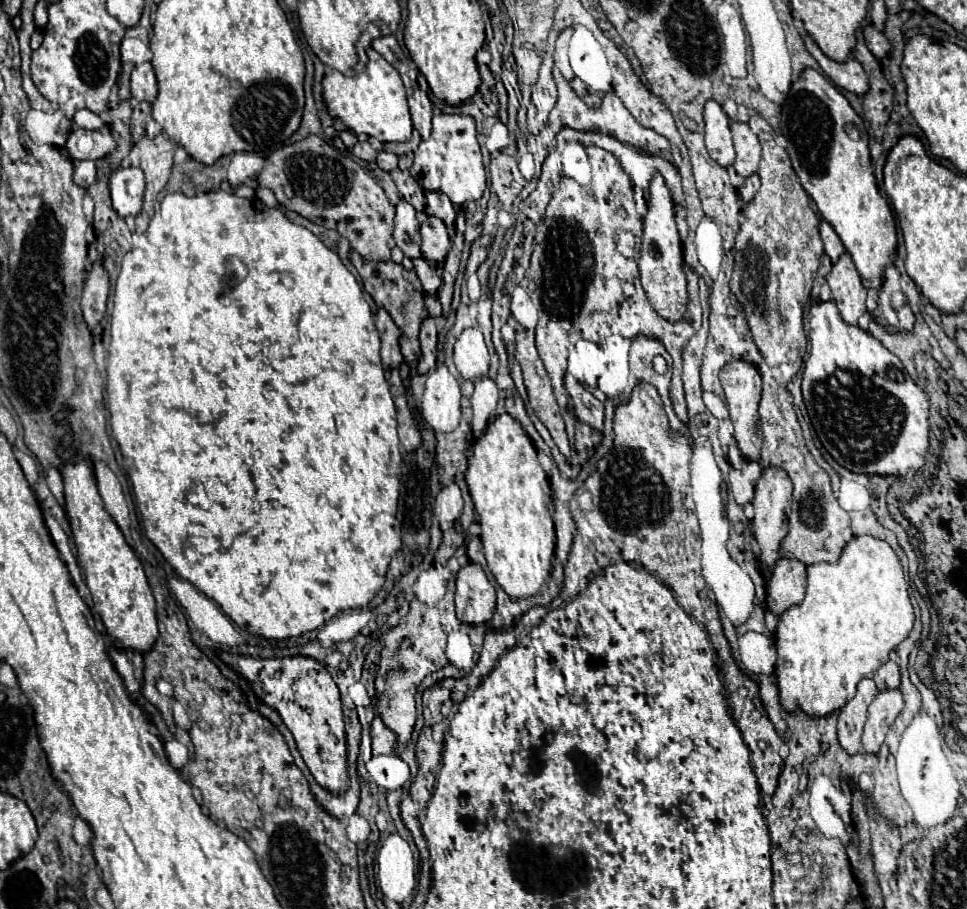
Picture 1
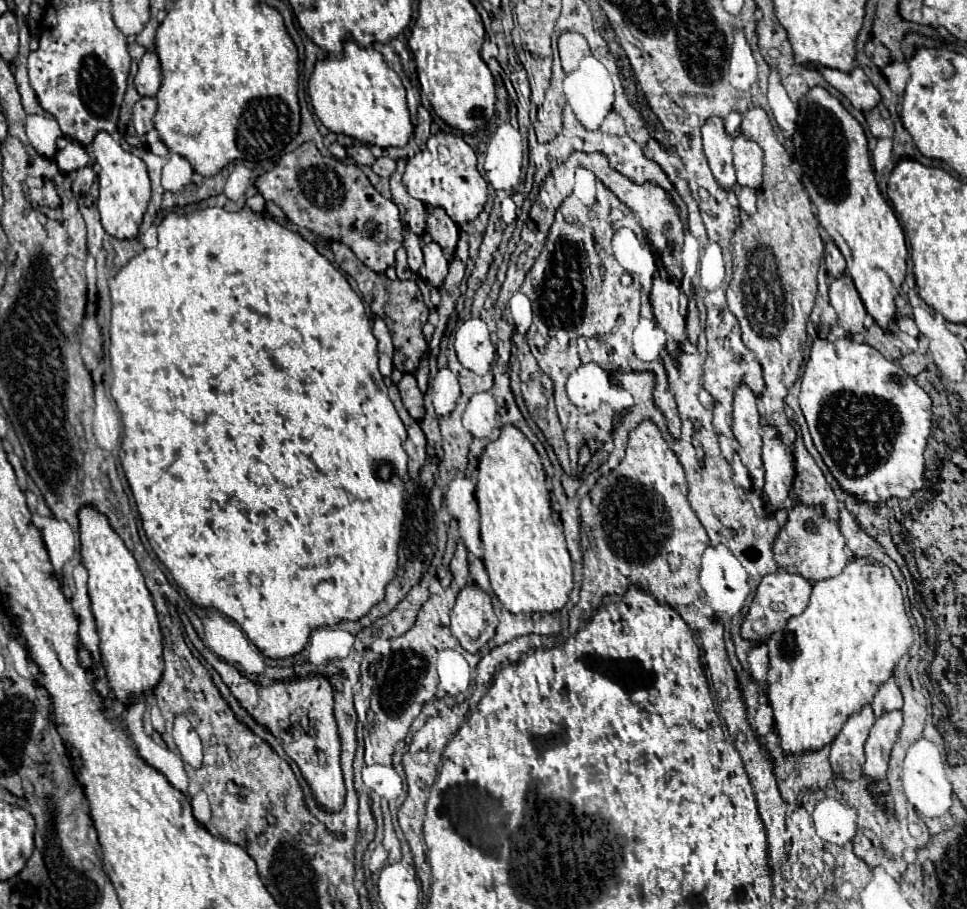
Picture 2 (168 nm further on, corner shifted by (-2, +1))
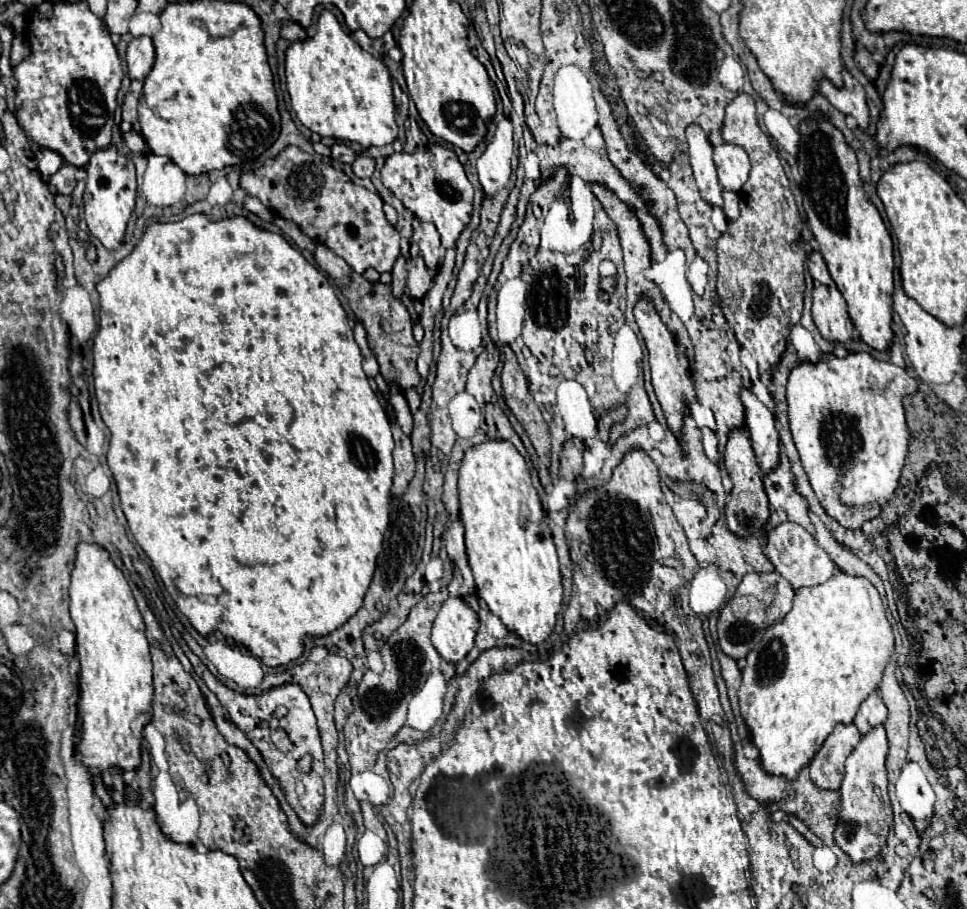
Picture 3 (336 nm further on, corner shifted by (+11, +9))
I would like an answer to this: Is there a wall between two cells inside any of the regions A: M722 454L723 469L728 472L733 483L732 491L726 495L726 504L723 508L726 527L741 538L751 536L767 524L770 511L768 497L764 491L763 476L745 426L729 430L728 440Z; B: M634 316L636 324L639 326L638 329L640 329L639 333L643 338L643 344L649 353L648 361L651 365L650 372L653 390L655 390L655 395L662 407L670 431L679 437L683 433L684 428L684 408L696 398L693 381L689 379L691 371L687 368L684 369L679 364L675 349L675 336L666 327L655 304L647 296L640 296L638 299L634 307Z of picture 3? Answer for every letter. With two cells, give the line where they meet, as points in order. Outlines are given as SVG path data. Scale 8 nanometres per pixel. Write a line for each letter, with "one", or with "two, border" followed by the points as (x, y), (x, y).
A: one
B: one

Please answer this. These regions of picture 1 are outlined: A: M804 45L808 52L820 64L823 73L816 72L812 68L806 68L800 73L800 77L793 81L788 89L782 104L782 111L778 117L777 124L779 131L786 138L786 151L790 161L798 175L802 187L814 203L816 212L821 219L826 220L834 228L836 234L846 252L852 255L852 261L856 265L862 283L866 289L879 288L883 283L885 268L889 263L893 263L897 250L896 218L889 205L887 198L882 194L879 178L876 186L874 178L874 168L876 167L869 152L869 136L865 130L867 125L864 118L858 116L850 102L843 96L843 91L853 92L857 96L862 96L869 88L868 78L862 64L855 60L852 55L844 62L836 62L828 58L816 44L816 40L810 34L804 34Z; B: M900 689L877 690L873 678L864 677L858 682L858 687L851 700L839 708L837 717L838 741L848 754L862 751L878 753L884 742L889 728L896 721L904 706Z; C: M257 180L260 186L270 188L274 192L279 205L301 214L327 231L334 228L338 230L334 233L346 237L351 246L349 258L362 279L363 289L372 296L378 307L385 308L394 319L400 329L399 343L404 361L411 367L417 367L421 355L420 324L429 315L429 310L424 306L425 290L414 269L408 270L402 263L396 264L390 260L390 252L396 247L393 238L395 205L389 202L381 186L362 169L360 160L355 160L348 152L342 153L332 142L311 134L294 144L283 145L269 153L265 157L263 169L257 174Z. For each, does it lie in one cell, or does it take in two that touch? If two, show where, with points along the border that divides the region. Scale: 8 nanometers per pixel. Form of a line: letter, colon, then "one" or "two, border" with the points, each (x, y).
A: two, border (823, 73), (833, 81), (843, 90)
B: two, border (879, 691), (867, 706), (866, 718), (860, 738), (862, 750)
C: two, border (351, 250), (357, 251), (367, 259), (374, 259), (376, 261), (389, 259)

